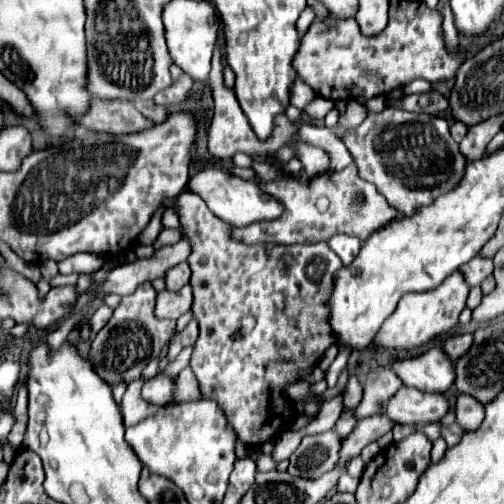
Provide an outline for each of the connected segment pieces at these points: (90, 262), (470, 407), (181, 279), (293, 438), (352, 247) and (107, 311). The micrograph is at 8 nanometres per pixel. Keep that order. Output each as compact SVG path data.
M75 254L75 256L69 256L65 258L61 264L59 264L59 272L61 274L81 274L81 272L87 272L87 274L93 274L97 272L99 268L103 266L103 258L97 256L97 254Z
M461 394L455 402L455 418L467 432L475 430L483 422L483 404L479 404L475 398L467 398L467 394Z
M181 262L177 266L173 266L167 274L165 274L165 282L167 282L167 290L181 290L185 284L189 284L191 278L191 270L187 262Z
M287 430L283 432L277 442L275 442L275 452L273 452L273 458L279 462L279 460L285 460L293 454L293 450L299 446L301 438L305 436L305 430Z
M339 234L329 240L329 248L341 258L343 266L349 266L353 262L353 258L359 254L361 242L359 242L359 238L349 238L349 236Z
M101 304L97 310L93 310L93 314L91 314L91 324L93 324L93 334L97 334L107 322L109 322L109 318L111 318L111 314L113 314L113 308L109 308L107 304Z

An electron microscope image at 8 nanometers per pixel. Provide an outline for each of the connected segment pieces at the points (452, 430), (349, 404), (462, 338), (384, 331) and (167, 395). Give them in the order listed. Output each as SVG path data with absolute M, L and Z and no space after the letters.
M451 424L451 426L441 426L441 438L445 438L447 446L455 446L461 436L465 434L465 430L461 430L457 424Z
M351 376L349 382L347 382L347 386L345 386L343 406L345 408L357 408L359 402L361 402L361 398L363 398L363 386L361 386L361 382L355 376Z
M459 334L459 336L451 336L447 340L441 342L441 348L443 352L447 354L449 360L453 358L459 358L461 354L465 354L465 350L469 350L469 342L473 340L471 334Z
M461 270L449 274L449 278L445 278L445 282L441 282L441 286L437 286L435 290L421 294L405 294L397 310L383 322L379 334L375 336L375 342L385 348L403 348L403 350L417 348L427 340L431 340L433 336L439 336L457 324L459 314L465 308L467 296L469 296L469 284L465 282Z
M165 372L155 374L143 384L141 396L155 406L169 406L175 402L175 378L167 376Z

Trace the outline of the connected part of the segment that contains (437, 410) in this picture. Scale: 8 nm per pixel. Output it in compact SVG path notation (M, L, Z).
M407 386L399 388L399 392L383 404L385 416L389 416L393 422L415 426L441 420L449 408L451 404L443 394L425 394Z

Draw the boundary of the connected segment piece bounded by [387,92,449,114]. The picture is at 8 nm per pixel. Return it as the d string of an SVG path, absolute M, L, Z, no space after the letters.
M429 92L429 94L415 94L415 96L405 96L403 102L393 102L387 100L389 106L397 106L397 108L405 108L405 110L413 110L413 112L429 112L429 114L437 114L443 112L449 104L447 100L439 94L439 92Z

